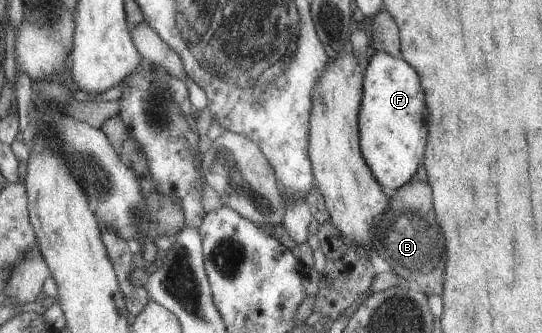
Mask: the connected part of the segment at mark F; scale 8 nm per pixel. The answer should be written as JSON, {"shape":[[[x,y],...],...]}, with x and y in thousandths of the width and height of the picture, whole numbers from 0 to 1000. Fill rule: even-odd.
{"shape":[[[701,156],[677,183],[662,336],[662,429],[668,468],[703,565],[727,574],[753,547],[777,492],[788,408],[788,330],[769,222],[751,186]]]}

